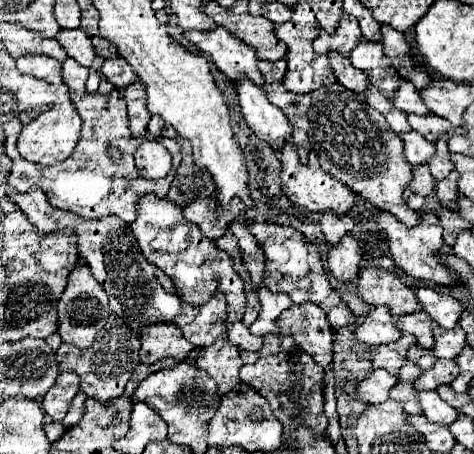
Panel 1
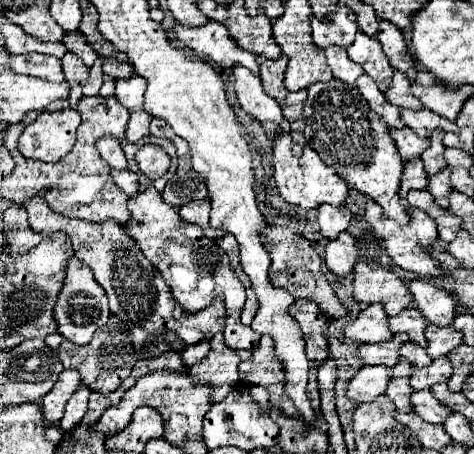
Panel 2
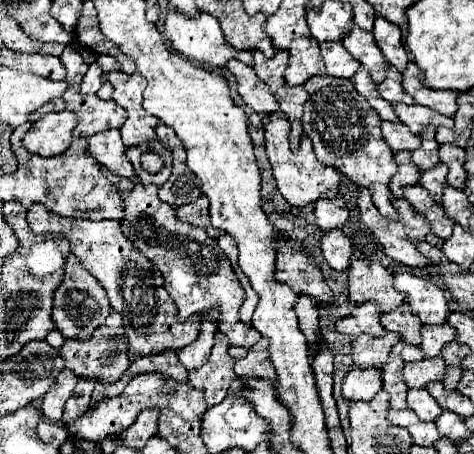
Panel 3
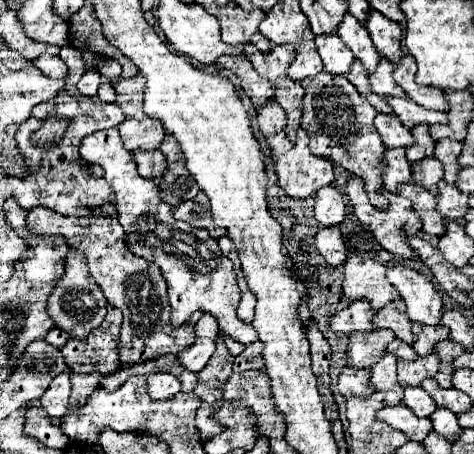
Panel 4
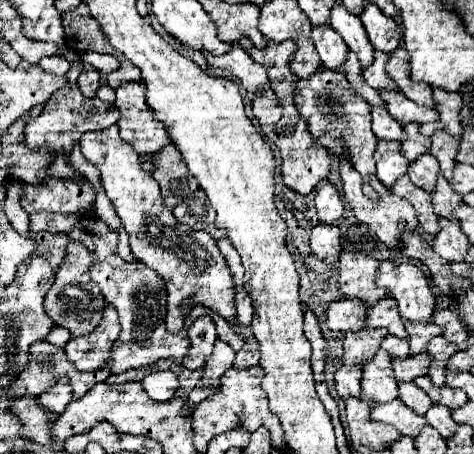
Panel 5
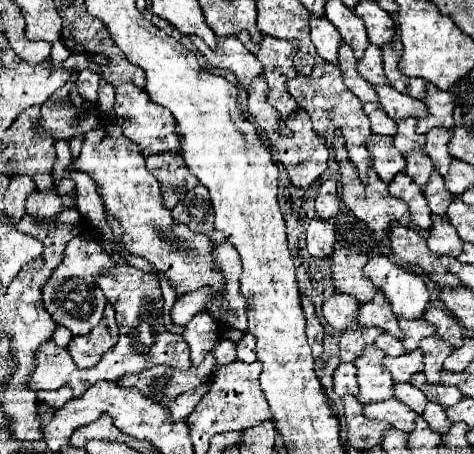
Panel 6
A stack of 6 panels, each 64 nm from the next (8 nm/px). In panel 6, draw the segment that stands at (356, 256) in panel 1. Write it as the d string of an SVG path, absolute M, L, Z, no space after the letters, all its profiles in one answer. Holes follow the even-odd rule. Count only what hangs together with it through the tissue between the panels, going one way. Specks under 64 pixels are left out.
M314 218L308 228L306 228L306 242L308 242L308 252L312 256L320 256L320 258L326 258L332 254L334 250L334 224L328 222L328 220L320 220L320 218Z

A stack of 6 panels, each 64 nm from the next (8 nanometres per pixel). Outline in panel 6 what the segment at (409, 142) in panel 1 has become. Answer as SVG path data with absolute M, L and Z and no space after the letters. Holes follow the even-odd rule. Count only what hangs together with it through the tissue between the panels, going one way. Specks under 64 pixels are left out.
M366 102L364 112L372 122L372 132L374 134L386 134L386 136L396 134L396 122L386 116L386 112L380 108L378 102Z

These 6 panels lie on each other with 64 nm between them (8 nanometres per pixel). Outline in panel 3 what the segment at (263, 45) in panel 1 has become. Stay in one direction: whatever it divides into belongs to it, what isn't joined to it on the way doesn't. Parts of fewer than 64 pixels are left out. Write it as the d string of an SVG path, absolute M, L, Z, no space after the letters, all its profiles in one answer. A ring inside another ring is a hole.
M236 8L236 10L222 14L218 20L222 26L224 38L236 50L262 50L266 56L276 54L272 40L262 30L262 24L266 22L266 14L258 12L250 16L242 8Z

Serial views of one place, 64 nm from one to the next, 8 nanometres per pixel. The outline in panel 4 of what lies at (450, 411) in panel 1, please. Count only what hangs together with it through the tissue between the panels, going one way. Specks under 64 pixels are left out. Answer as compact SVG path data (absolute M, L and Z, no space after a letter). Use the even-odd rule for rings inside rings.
M412 386L404 388L404 404L420 418L426 418L436 410L436 402L418 386L416 388L412 388Z

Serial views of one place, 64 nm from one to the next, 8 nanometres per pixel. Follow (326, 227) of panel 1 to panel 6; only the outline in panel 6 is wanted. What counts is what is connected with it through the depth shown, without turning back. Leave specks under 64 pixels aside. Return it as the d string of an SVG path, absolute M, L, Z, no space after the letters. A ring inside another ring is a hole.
M326 180L316 196L316 214L322 220L328 220L338 214L340 208L340 198L338 198L338 184L336 180Z

